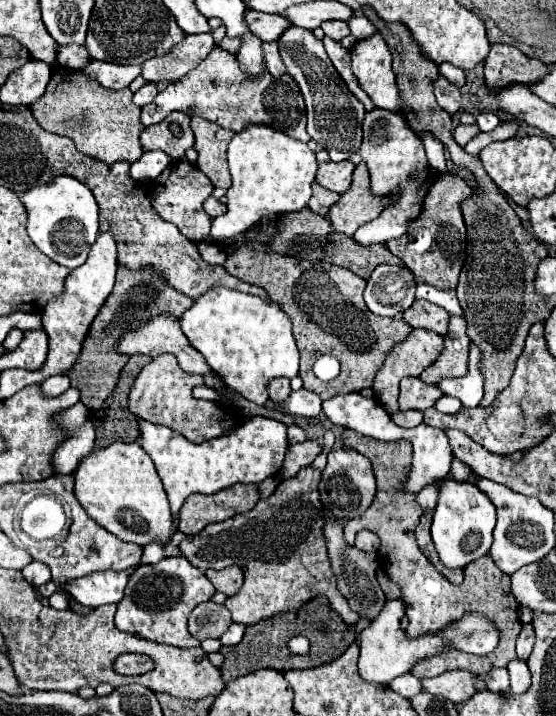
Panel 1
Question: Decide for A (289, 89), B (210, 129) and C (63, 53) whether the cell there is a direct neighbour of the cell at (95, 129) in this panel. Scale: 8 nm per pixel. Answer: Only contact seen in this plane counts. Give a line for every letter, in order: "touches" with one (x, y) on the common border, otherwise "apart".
A: touches (139, 118)
B: apart
C: touches (68, 68)

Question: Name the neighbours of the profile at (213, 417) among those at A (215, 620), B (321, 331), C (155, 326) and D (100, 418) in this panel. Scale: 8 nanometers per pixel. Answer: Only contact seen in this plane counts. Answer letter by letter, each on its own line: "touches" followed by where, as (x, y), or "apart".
A: apart
B: apart
C: touches (178, 363)
D: touches (132, 387)

